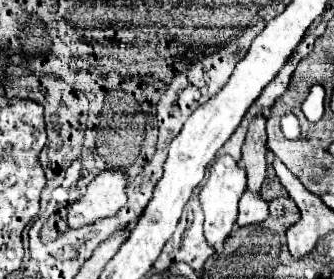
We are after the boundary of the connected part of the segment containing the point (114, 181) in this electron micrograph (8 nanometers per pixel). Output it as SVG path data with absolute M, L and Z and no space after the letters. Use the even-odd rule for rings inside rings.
M121 170L101 172L89 186L87 192L71 204L67 214L69 228L81 228L103 218L111 218L127 202L125 196L127 178Z

